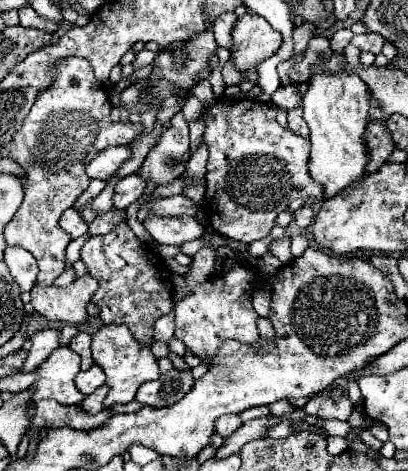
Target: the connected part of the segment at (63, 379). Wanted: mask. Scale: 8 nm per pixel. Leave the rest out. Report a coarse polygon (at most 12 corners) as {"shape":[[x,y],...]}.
{"shape":[[57,348],[33,370],[31,400],[65,406],[83,402],[75,388],[79,358]]}

